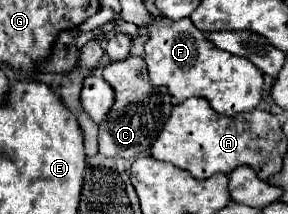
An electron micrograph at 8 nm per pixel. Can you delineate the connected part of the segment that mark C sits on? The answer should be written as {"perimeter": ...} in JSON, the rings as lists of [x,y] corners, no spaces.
{"perimeter":[[[127,57],[123,61],[109,63],[101,69],[101,77],[113,87],[115,103],[109,109],[105,121],[99,125],[99,153],[125,159],[147,153],[171,115],[173,97],[165,87],[149,85],[147,65],[141,57]]]}

